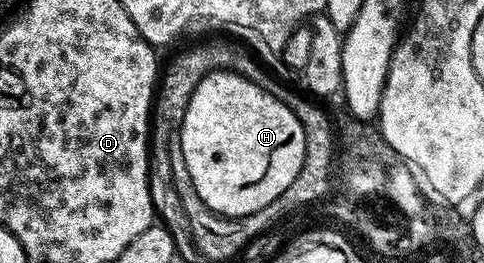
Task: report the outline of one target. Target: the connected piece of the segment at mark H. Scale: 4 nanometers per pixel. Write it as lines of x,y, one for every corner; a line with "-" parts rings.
215,70
199,79
182,119
181,134
182,153
192,184
207,207
222,218
239,218
264,210
268,202
276,202
296,182
296,174
304,166
306,135
300,118
284,101
237,72

